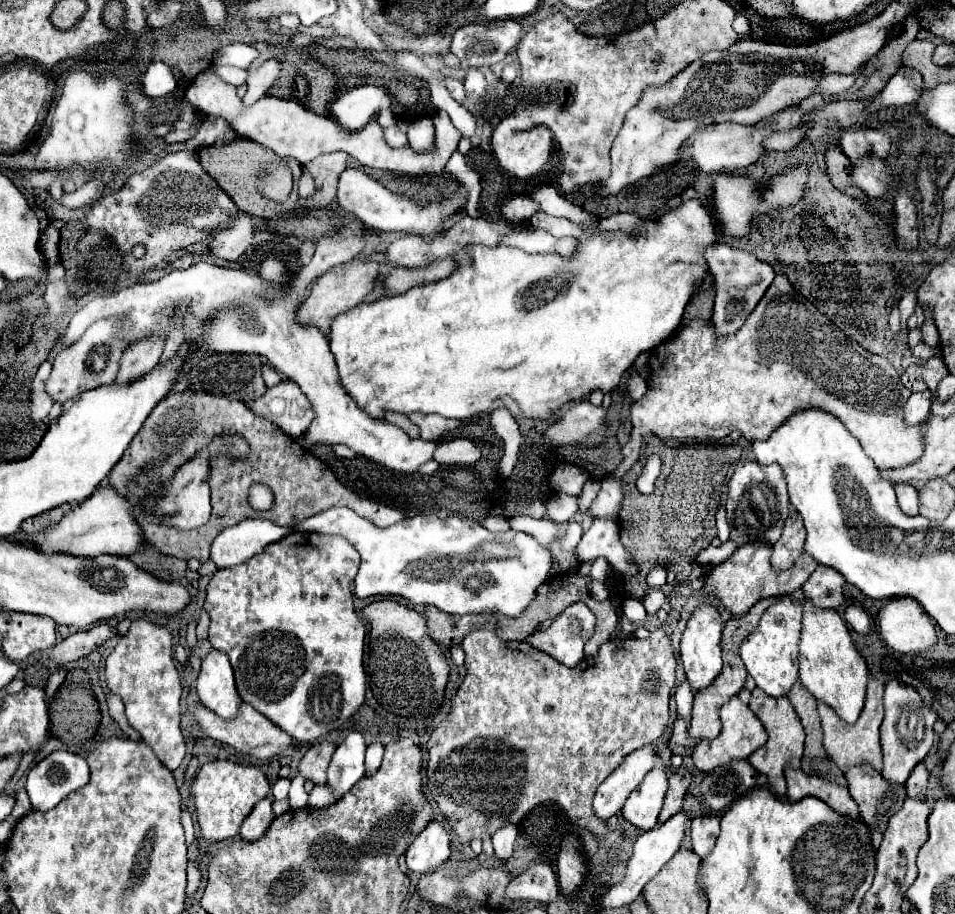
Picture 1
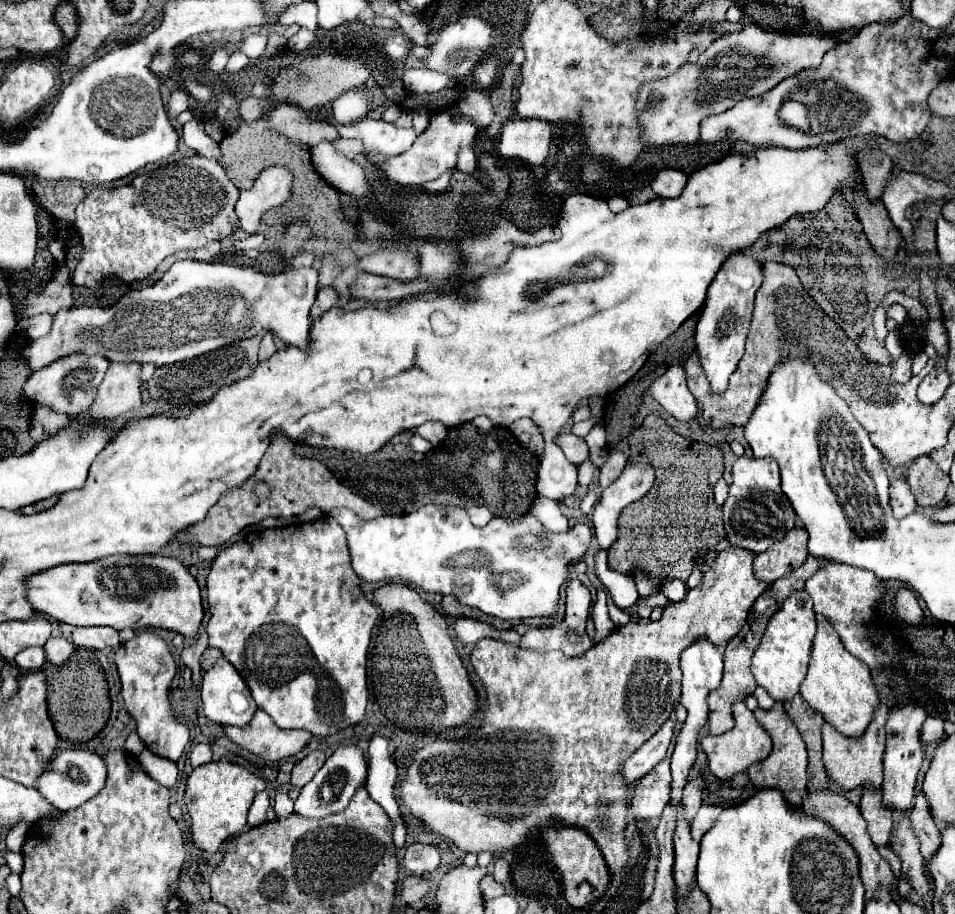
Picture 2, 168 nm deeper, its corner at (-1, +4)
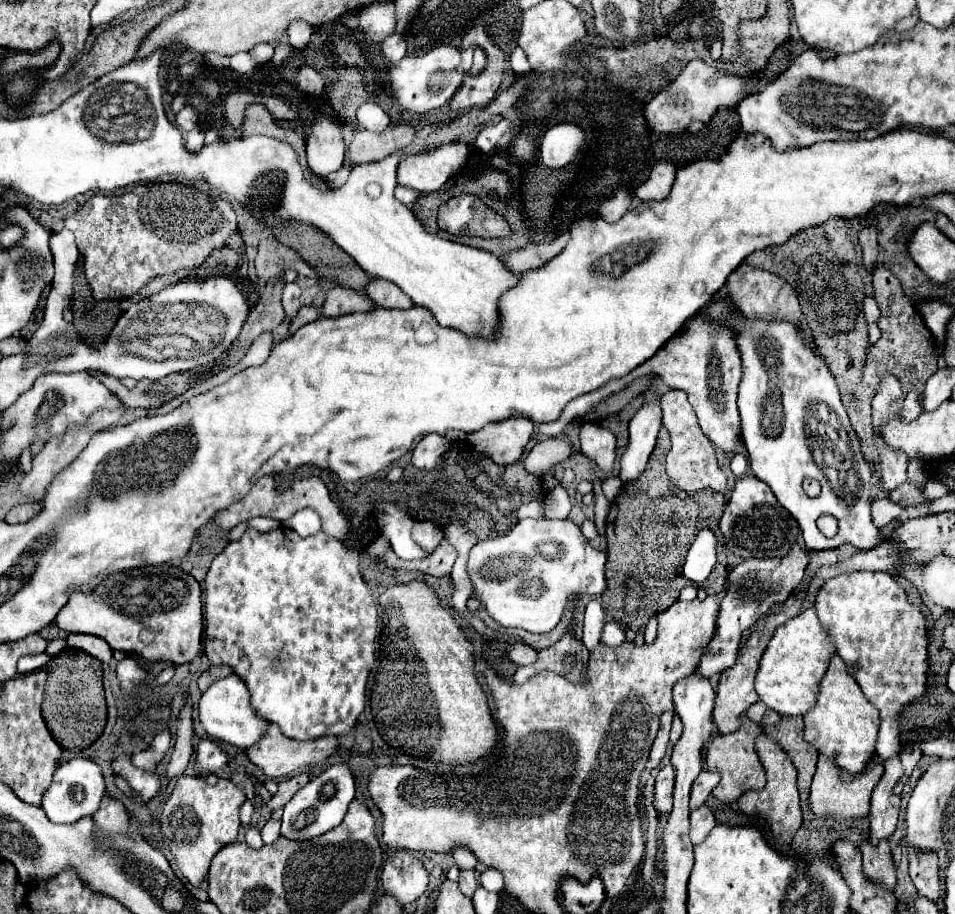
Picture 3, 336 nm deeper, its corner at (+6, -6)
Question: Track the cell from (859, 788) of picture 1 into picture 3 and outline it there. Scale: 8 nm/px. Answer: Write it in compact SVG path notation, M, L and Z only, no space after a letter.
M863 838L861 844L863 854L863 868L867 868L867 876L885 888L893 890L895 886L895 866L891 860L891 848L887 840L879 840L877 844L871 842L871 838Z

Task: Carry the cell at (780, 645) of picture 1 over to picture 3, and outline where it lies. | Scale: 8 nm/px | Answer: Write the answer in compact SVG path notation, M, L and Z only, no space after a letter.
M807 608L799 616L787 620L775 630L765 654L761 656L755 678L755 692L759 696L759 702L783 716L805 714L815 704L819 680L823 678L833 654L835 646L831 644L827 632L823 632L815 608Z

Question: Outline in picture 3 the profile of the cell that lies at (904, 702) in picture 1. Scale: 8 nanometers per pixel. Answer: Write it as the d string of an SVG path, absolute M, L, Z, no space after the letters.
M895 756L895 758L885 760L883 766L885 766L885 772L871 794L869 820L871 820L871 840L873 842L881 838L889 838L895 832L899 810L901 810L901 798L893 792L893 788L905 772L903 764L899 756Z

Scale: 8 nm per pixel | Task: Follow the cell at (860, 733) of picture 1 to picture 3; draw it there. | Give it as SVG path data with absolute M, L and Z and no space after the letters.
M819 754L819 760L817 760L817 772L813 776L813 784L811 784L811 796L809 796L809 804L811 804L811 810L815 816L831 816L835 820L847 820L847 818L857 818L857 816L867 816L869 814L869 798L871 798L871 792L875 788L875 784L879 782L883 774L883 764L877 756L873 756L865 770L855 774L851 778L851 782L845 782L843 780L843 774L841 774L841 768L837 764L833 764L833 760L829 760L827 756Z

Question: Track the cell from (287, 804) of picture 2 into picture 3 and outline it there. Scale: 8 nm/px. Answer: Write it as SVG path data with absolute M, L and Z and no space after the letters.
M267 820L267 824L263 826L263 830L261 830L261 834L263 834L263 842L265 844L271 844L271 842L275 842L279 836L281 836L281 822L279 820Z

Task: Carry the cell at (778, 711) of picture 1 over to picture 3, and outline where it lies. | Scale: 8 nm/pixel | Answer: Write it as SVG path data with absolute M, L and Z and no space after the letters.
M761 732L757 736L755 750L761 758L761 764L765 766L767 784L761 790L743 792L743 796L737 800L737 804L745 814L763 818L769 824L777 842L791 844L795 832L799 830L799 826L803 822L803 814L801 814L801 806L799 806L799 792L797 792L797 770L795 770L791 758L787 756L787 752L773 738L769 738L765 732Z

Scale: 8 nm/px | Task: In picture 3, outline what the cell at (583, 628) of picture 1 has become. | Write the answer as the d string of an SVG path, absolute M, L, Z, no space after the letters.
M569 630L553 646L539 650L537 662L527 664L527 666L519 666L513 680L517 684L523 684L523 680L527 680L529 676L533 676L541 670L553 670L557 674L567 676L571 682L579 682L579 680L585 680L587 660L589 660L587 648L583 646L583 642L579 642L575 638L573 630Z

